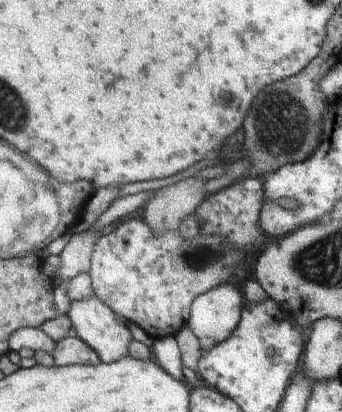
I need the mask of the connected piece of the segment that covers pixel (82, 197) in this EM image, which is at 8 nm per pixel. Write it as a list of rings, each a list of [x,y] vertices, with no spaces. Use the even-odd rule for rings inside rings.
[[[53,179],[52,187],[57,196],[62,216],[49,241],[65,236],[74,225],[82,220],[87,202],[97,191],[96,187],[93,187],[93,183],[89,183],[89,181],[79,181],[79,183],[73,183],[73,185],[65,185]]]

